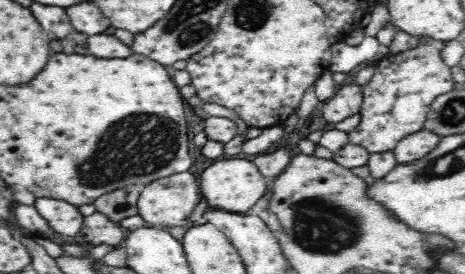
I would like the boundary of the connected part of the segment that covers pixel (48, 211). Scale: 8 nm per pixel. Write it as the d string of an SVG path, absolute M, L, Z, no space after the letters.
M39 197L33 205L53 231L62 236L75 238L82 237L82 223L84 216L79 208L69 202L60 199Z

